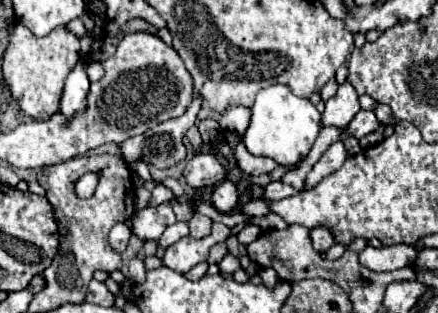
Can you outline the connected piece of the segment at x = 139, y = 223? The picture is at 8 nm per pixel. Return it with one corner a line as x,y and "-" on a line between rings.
162,203
158,207
146,207
134,213
132,217
132,233
138,235
142,241
154,239
158,241
160,235
168,225
176,221
170,203

